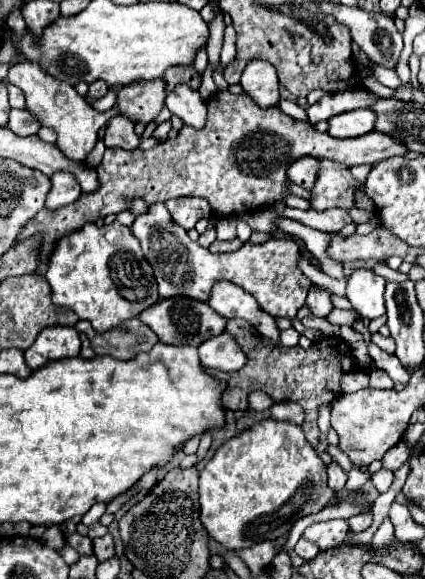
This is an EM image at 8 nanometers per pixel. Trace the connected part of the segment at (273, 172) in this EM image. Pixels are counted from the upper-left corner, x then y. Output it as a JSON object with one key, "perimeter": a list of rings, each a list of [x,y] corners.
{"perimeter":[[[230,91],[216,93],[208,101],[208,123],[204,129],[182,127],[176,139],[166,139],[150,151],[126,151],[106,149],[102,163],[96,167],[100,189],[96,193],[82,195],[76,203],[60,207],[56,211],[42,209],[30,223],[26,223],[18,243],[32,235],[42,237],[40,261],[48,263],[50,255],[64,235],[82,229],[86,223],[96,223],[110,213],[120,213],[128,207],[128,199],[144,199],[146,203],[166,201],[180,195],[204,197],[212,205],[212,213],[218,219],[228,219],[244,213],[254,213],[268,201],[282,201],[286,189],[286,169],[294,159],[312,155],[316,159],[332,159],[346,163],[348,167],[358,163],[378,163],[394,155],[406,155],[406,147],[390,135],[372,131],[354,139],[334,139],[328,133],[320,133],[308,123],[290,119],[280,109],[260,109],[246,95],[232,95]]]}

